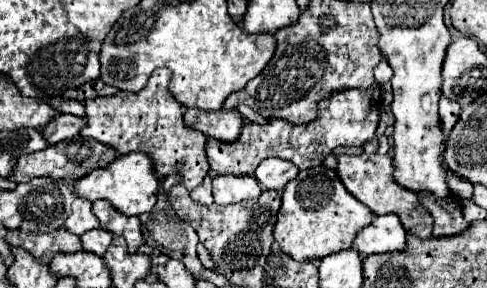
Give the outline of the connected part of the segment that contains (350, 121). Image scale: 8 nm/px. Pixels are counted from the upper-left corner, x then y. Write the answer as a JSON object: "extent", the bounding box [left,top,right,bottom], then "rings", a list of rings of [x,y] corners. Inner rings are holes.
{"extent":[207,83,381,175],"rings":[[[373,83],[373,87],[367,89],[333,91],[329,99],[321,101],[321,113],[317,119],[307,125],[291,125],[285,119],[269,119],[265,125],[247,123],[235,143],[221,143],[215,139],[207,141],[209,167],[217,175],[253,175],[257,165],[267,157],[291,161],[299,169],[317,167],[335,147],[363,147],[375,135],[379,123],[379,101],[381,85]]]}

